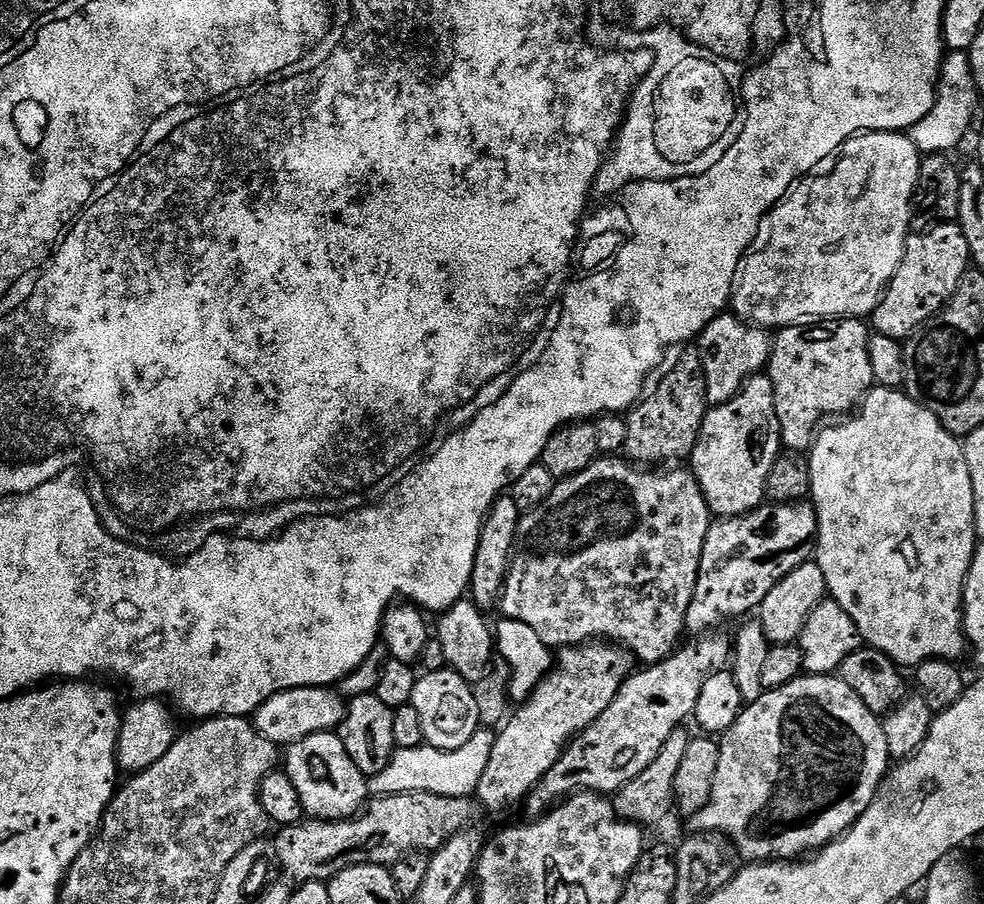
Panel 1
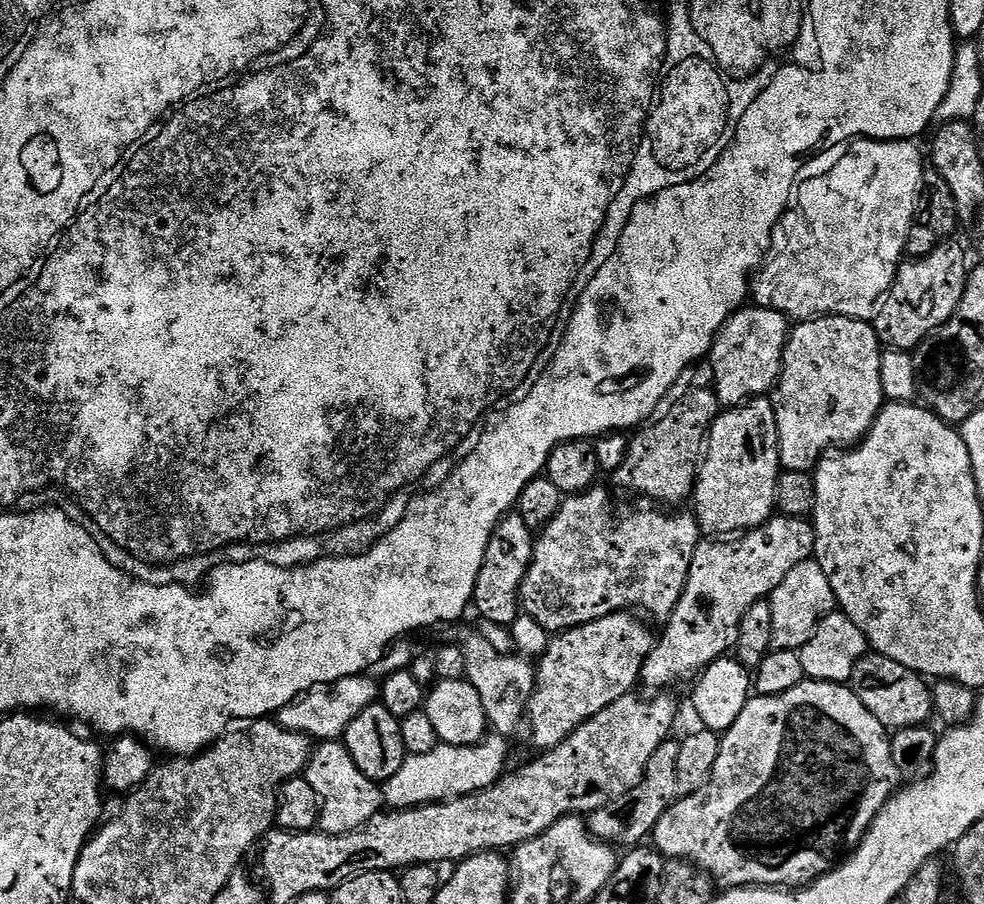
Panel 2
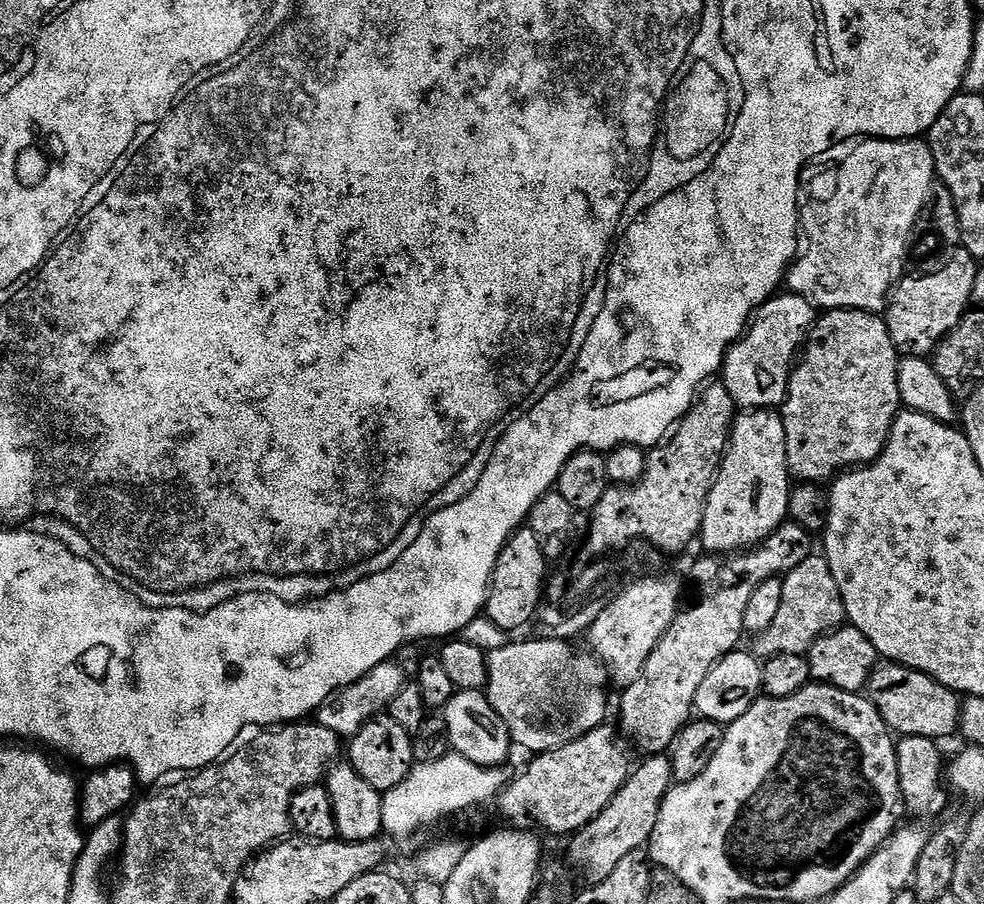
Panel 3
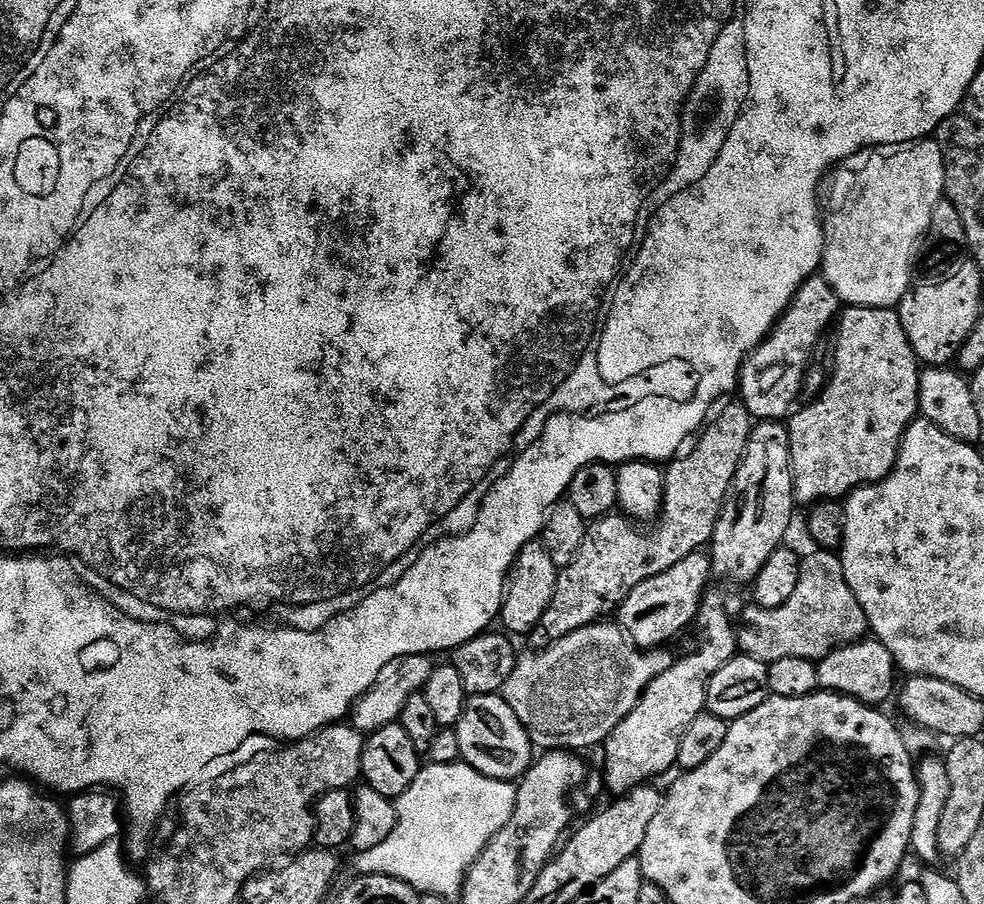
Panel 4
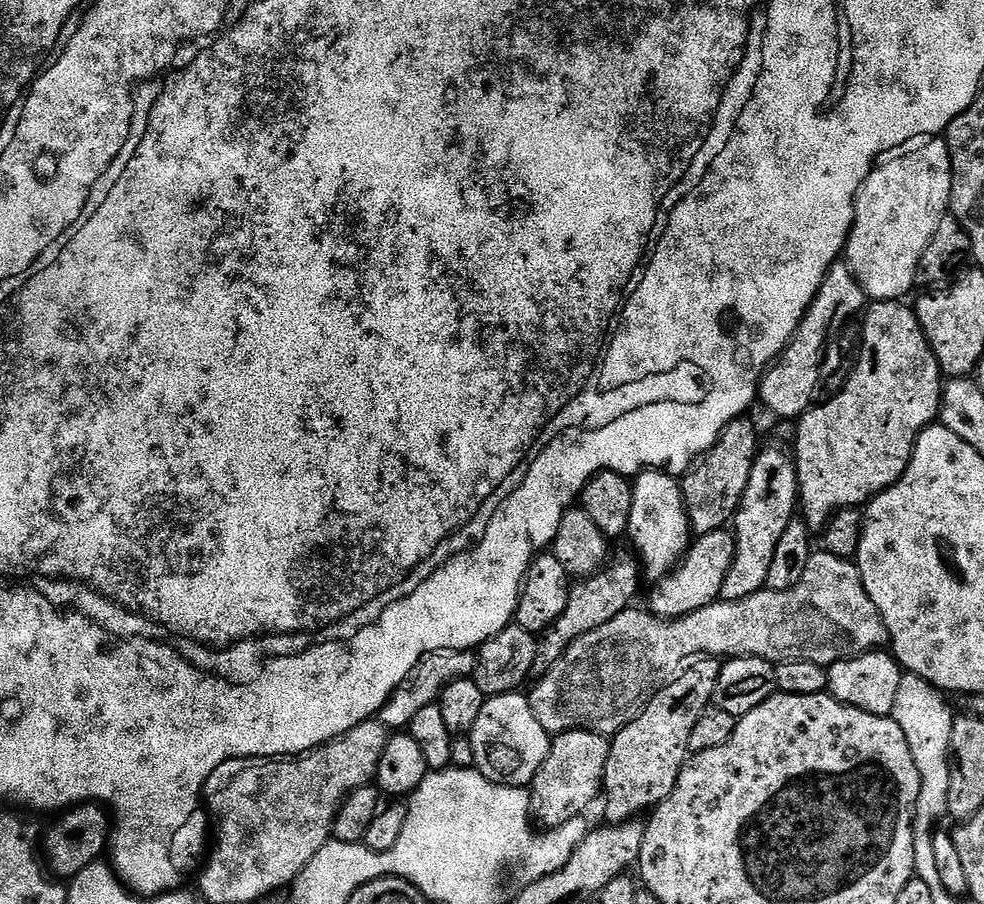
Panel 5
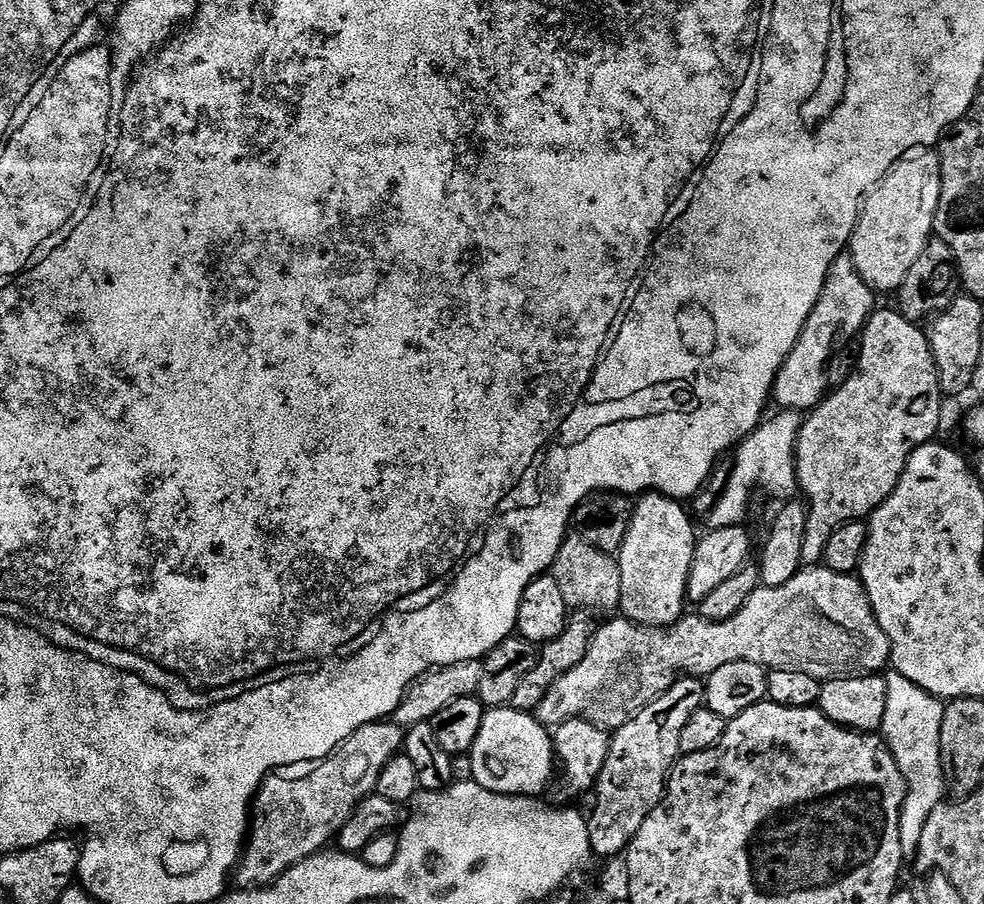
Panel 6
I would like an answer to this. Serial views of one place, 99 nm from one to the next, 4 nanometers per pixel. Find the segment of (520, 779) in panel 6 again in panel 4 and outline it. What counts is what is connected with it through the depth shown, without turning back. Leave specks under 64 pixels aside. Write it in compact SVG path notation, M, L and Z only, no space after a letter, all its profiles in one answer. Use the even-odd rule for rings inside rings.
M503 695L473 696L464 708L462 718L454 725L456 744L463 763L478 770L491 780L519 781L534 763L534 745L528 732L518 722L518 714L510 710Z

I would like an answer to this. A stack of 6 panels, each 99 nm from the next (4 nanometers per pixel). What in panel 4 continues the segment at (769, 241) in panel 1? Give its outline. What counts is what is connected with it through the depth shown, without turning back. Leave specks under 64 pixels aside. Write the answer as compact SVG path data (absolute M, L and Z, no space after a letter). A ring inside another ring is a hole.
M925 138L907 146L897 147L889 156L876 150L856 172L841 196L832 200L832 209L823 217L824 262L822 275L836 296L845 305L858 308L896 308L909 288L913 287L912 271L920 243L928 236L934 206L945 195L944 155L935 138Z

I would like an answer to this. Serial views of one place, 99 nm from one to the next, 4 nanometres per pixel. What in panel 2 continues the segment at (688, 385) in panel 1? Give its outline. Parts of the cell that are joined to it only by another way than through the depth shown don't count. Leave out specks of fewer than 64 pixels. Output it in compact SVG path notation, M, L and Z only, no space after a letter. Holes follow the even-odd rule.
M708 362L697 363L683 372L676 383L674 399L663 409L664 416L663 412L657 415L631 437L628 454L619 470L611 473L610 480L620 488L629 488L640 496L657 500L660 506L691 501L712 423L722 411L721 402L716 396L715 382L714 370Z

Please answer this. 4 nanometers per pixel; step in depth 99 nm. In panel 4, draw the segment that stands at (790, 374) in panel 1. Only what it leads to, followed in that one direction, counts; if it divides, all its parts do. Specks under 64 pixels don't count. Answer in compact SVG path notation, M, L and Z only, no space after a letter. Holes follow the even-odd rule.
M848 306L839 313L838 325L840 333L836 336L836 365L832 368L832 377L824 388L824 393L813 404L808 404L804 409L793 411L787 421L788 429L788 456L792 460L792 487L794 500L797 505L811 506L819 504L822 500L839 501L847 497L849 492L854 492L865 484L876 484L884 480L896 466L896 459L900 456L900 443L904 440L904 432L910 427L912 421L917 419L920 411L919 380L922 365L917 360L910 342L906 338L906 330L902 330L902 318L896 308L858 308Z

